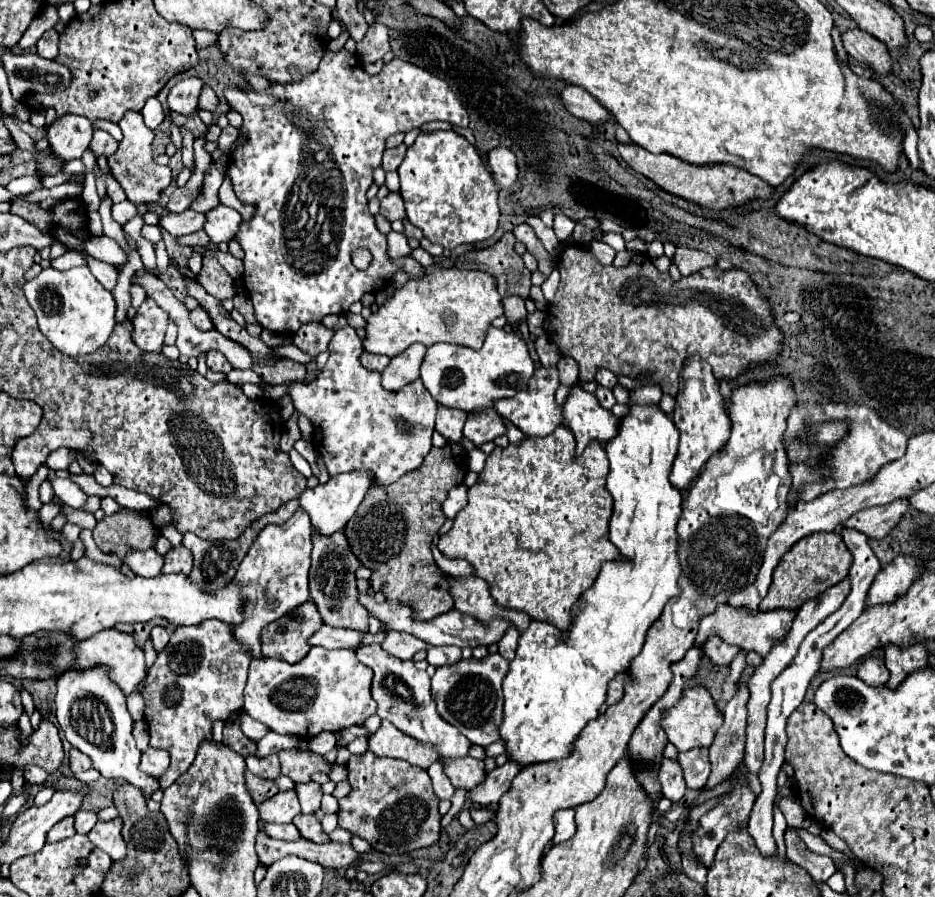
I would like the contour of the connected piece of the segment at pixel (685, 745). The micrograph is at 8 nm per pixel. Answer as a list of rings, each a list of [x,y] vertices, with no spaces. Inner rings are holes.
[[[692,687],[686,689],[682,699],[676,703],[676,707],[670,707],[662,719],[662,727],[668,735],[668,741],[678,747],[678,751],[688,751],[694,747],[710,747],[712,739],[716,737],[716,731],[722,727],[722,713],[718,711],[712,695],[704,687]]]

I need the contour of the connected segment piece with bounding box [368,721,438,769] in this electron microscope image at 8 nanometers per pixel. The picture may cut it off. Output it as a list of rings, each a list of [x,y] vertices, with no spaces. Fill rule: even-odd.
[[[382,721],[380,729],[370,735],[368,739],[368,749],[376,757],[394,757],[394,759],[404,759],[412,765],[418,765],[426,769],[430,763],[436,761],[438,753],[432,745],[424,745],[414,741],[412,737],[404,735],[392,723]]]

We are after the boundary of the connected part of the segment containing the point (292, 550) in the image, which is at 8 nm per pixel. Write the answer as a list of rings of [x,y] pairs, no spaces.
[[[298,509],[294,517],[288,519],[284,525],[266,525],[256,541],[252,543],[250,551],[242,559],[236,571],[236,583],[240,583],[240,595],[244,595],[244,619],[240,627],[232,627],[234,639],[242,643],[252,657],[262,659],[260,651],[260,635],[262,629],[290,609],[308,601],[308,569],[310,569],[310,519],[304,509]]]

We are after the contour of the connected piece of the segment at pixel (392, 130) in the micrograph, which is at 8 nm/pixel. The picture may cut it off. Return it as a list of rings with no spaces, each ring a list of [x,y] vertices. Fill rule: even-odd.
[[[342,49],[340,53],[332,53],[328,51],[318,67],[318,71],[314,71],[312,75],[304,77],[302,81],[298,83],[286,83],[286,85],[270,85],[268,89],[272,91],[256,91],[252,87],[248,89],[236,89],[236,87],[228,87],[224,91],[230,107],[234,111],[238,111],[242,117],[244,117],[244,123],[242,123],[242,131],[248,135],[248,143],[238,147],[232,157],[230,157],[230,163],[228,163],[228,175],[234,183],[234,191],[238,195],[238,199],[242,203],[252,203],[256,207],[256,213],[254,217],[248,221],[242,221],[240,225],[240,231],[236,233],[236,239],[240,241],[246,257],[244,257],[244,273],[242,273],[242,283],[244,283],[244,289],[248,291],[252,303],[254,303],[254,315],[258,319],[258,323],[268,329],[268,331],[274,331],[274,333],[288,333],[288,335],[294,335],[304,323],[312,323],[312,321],[320,321],[324,315],[328,313],[348,313],[348,307],[356,301],[362,299],[364,293],[376,293],[380,289],[384,289],[392,277],[398,273],[398,271],[404,271],[410,275],[410,279],[420,279],[424,275],[424,267],[412,257],[412,255],[406,255],[406,257],[400,257],[400,259],[390,259],[388,255],[388,243],[386,243],[386,235],[378,231],[376,227],[376,221],[374,221],[374,215],[368,211],[368,199],[366,199],[366,191],[368,187],[374,183],[372,175],[374,175],[374,169],[378,169],[382,165],[382,153],[386,149],[386,139],[390,135],[396,135],[396,133],[408,133],[412,129],[418,129],[420,125],[428,123],[428,121],[448,121],[452,125],[462,125],[462,127],[468,127],[468,111],[464,109],[464,105],[460,103],[460,99],[454,95],[454,91],[448,87],[446,81],[442,81],[440,77],[432,75],[430,71],[424,71],[422,67],[416,67],[408,61],[402,61],[398,57],[394,57],[390,63],[386,63],[382,67],[382,71],[378,75],[368,75],[364,73],[360,61],[356,59],[356,55],[348,53],[346,49]],[[358,247],[364,247],[372,253],[372,263],[366,271],[358,271],[354,265],[352,265],[352,251],[356,251]]]

